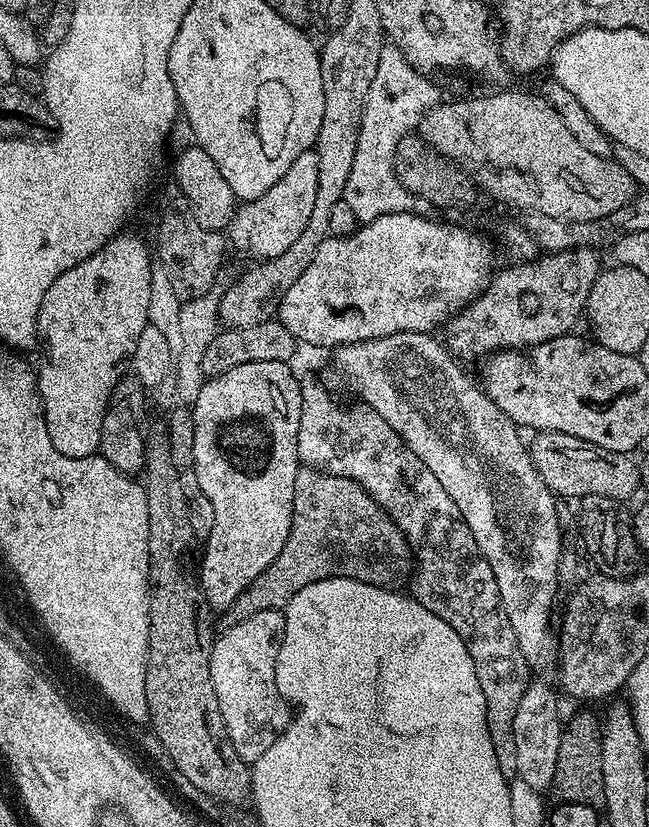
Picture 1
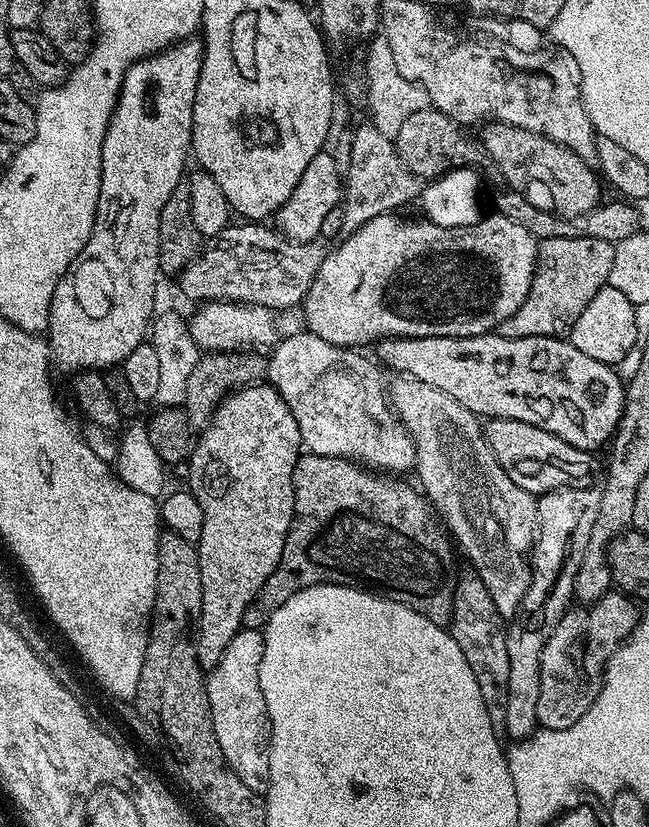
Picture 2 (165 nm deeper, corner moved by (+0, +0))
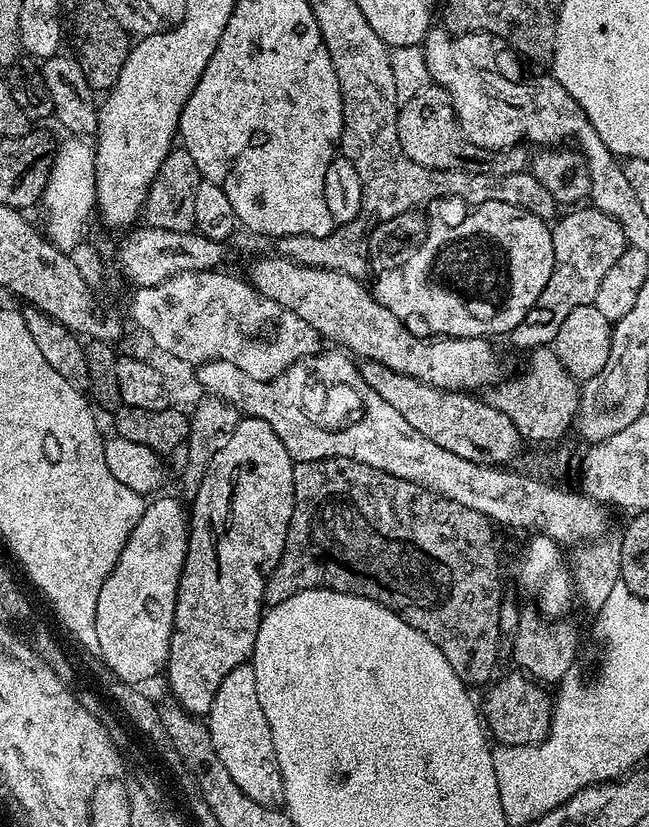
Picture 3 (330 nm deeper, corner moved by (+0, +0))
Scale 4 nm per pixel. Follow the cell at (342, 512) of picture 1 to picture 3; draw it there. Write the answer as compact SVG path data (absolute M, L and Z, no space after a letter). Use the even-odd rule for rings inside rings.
M327 456L324 460L301 460L293 463L294 470L294 514L290 518L290 526L286 534L286 546L282 550L282 558L278 566L270 574L264 591L264 603L271 606L286 602L286 598L294 598L307 588L329 588L335 592L345 592L355 596L365 596L392 612L398 613L410 626L417 628L454 666L454 674L462 678L462 682L469 686L475 684L487 685L497 675L496 659L500 656L500 556L496 553L496 536L492 521L487 520L478 510L470 510L470 506L461 506L450 498L442 498L442 494L426 490L414 482L406 482L402 478L394 478L374 466L366 466L366 462L354 462L354 458L338 458Z

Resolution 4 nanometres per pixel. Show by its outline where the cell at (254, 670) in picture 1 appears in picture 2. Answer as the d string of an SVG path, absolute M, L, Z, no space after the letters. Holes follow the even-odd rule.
M241 627L240 632L230 638L230 646L226 646L216 667L206 676L208 705L218 746L222 746L222 754L234 774L238 774L250 790L261 794L268 790L272 745L272 724L268 721L268 707L260 685L263 653L263 631Z

